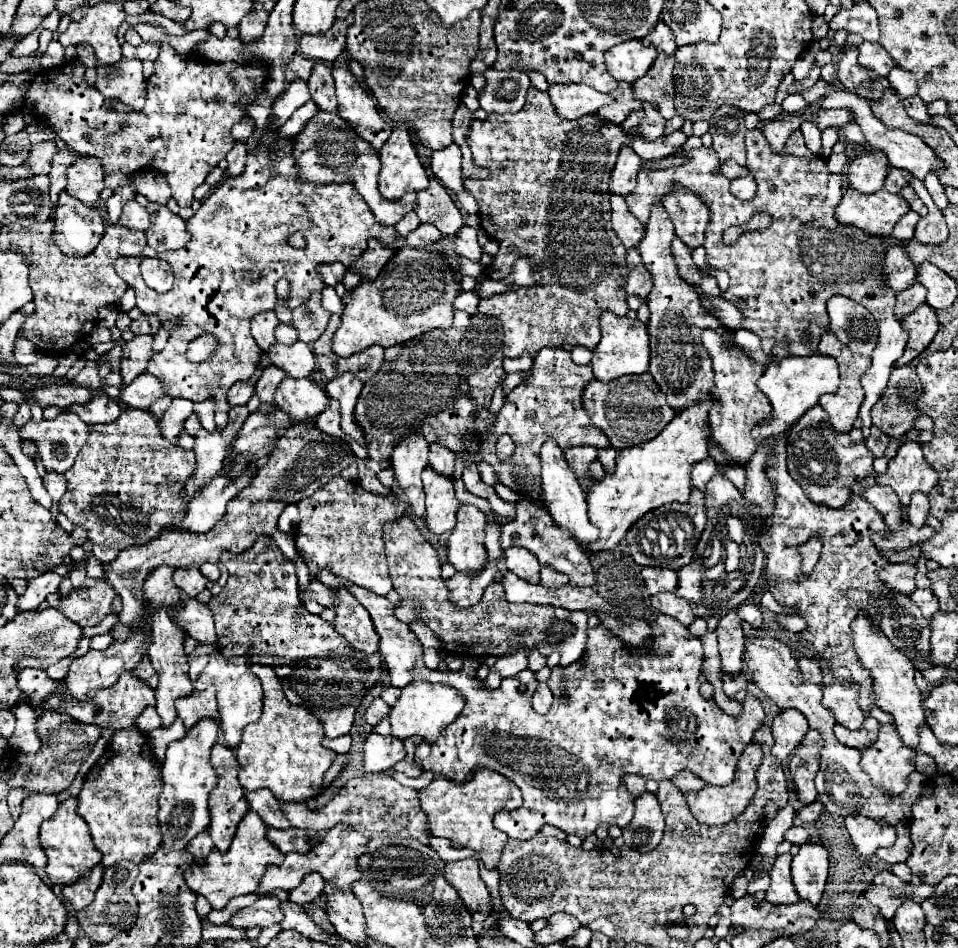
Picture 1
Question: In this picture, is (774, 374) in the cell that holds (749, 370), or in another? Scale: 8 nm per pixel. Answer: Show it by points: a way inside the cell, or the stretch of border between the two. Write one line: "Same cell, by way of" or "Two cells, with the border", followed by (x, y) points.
Two cells, with the border (762, 441), (753, 437), (753, 429), (762, 424), (769, 424), (774, 417), (769, 398), (757, 387), (757, 383), (763, 376), (766, 366)

